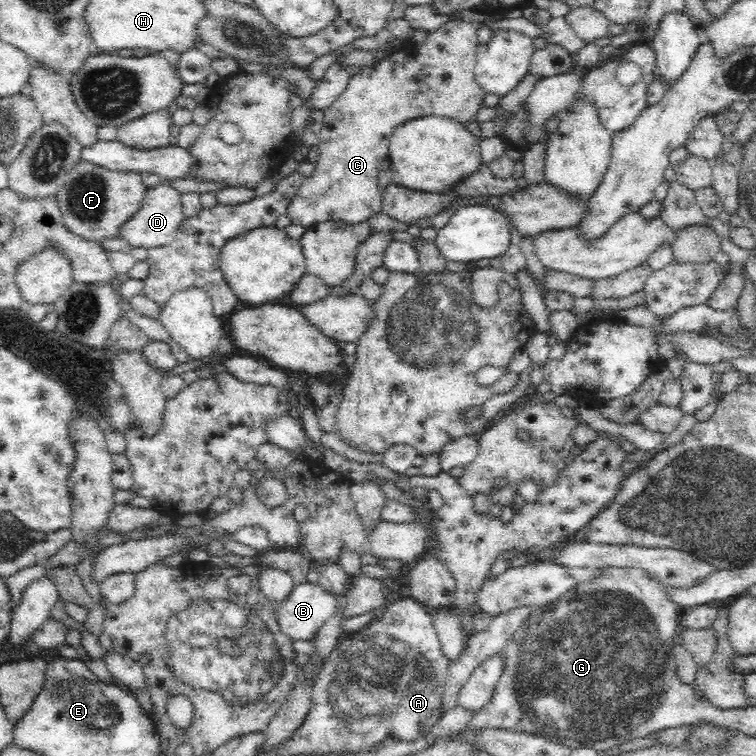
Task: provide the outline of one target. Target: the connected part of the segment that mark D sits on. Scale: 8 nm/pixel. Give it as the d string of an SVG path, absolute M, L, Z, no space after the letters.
M162 181L148 188L141 202L141 207L120 229L120 237L127 240L131 248L154 248L170 244L181 232L180 226L185 219L181 194L170 184Z

